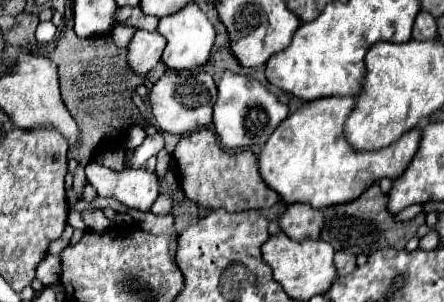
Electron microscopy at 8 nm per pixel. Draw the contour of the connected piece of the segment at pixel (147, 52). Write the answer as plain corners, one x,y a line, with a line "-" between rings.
137,30
127,48
127,64
135,74
145,76
159,60
165,48
165,38
157,32

